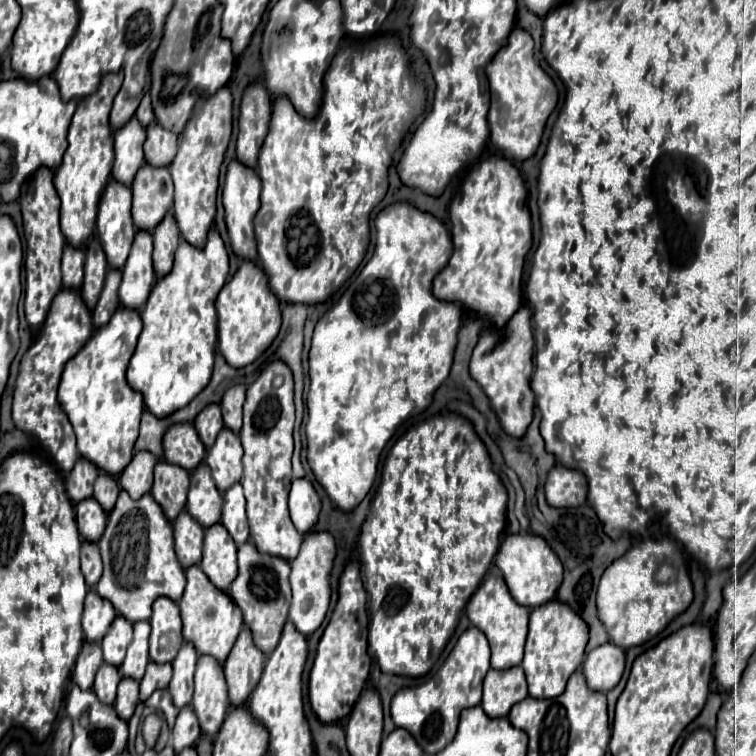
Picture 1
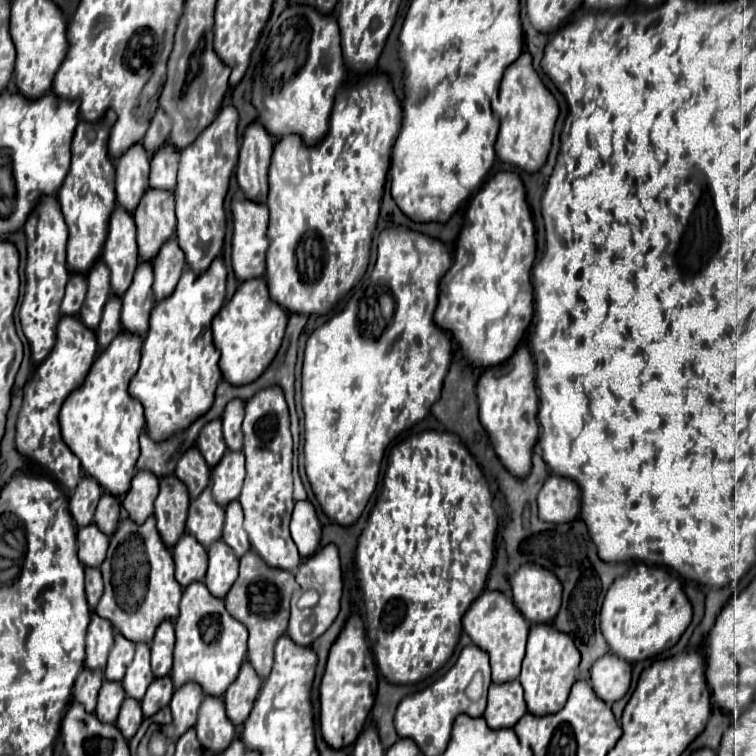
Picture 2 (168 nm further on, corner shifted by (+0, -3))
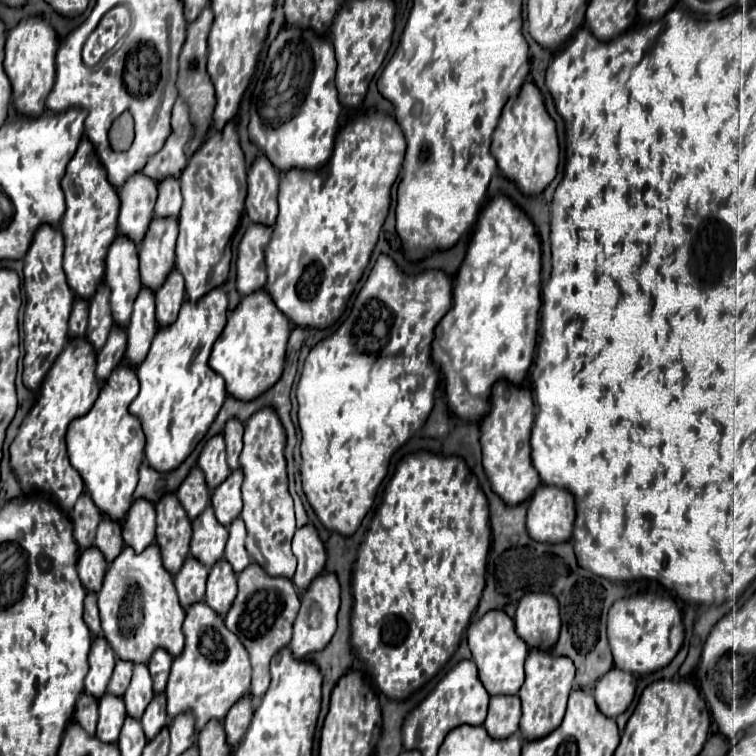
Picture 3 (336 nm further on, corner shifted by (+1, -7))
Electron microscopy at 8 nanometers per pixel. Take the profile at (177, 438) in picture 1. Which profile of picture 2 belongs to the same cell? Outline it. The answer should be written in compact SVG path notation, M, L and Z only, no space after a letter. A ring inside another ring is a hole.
M189 447L177 461L175 475L187 485L191 499L195 499L207 485L209 485L209 475L211 467L207 461L203 461L201 453L197 447Z

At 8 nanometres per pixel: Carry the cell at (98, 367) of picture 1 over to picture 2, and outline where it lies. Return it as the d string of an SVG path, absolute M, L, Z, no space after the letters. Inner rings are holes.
M121 331L93 361L83 385L71 391L61 407L61 433L69 449L79 457L87 475L95 477L107 493L125 495L139 457L139 435L145 429L143 407L127 393L127 385L139 367L143 337Z

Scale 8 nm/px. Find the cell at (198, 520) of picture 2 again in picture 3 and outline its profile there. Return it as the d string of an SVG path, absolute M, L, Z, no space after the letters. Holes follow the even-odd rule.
M210 505L198 517L198 521L192 521L192 529L194 535L192 535L190 555L210 569L214 563L218 563L224 557L228 529L218 523L218 519L214 517L214 509Z

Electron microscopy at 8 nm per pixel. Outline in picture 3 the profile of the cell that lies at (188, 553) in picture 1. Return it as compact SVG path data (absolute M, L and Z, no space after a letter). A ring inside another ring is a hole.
M188 557L186 563L182 565L180 573L174 577L174 585L180 597L180 605L188 609L194 603L204 601L204 591L206 591L206 577L210 569L198 563L194 557Z

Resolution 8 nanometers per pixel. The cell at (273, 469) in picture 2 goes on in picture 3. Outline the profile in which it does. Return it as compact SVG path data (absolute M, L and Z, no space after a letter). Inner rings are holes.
M266 407L254 413L246 421L244 449L240 453L240 467L244 473L244 483L242 483L244 509L240 517L244 519L248 529L246 549L250 557L258 565L262 565L262 569L266 569L270 577L292 579L296 561L294 561L294 553L290 551L290 543L296 531L296 519L294 519L292 497L288 493L284 445L286 445L286 433L274 409Z

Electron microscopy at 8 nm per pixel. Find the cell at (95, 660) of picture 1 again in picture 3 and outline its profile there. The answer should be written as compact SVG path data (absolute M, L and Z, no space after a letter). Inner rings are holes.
M84 693L84 695L78 699L74 719L76 719L76 723L82 725L82 729L84 729L90 737L94 737L94 733L96 733L96 723L98 723L98 703L96 703L96 699Z

